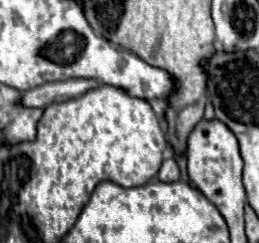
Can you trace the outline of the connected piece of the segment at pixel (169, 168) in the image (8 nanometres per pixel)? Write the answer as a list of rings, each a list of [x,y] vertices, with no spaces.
[[[174,158],[162,162],[162,168],[158,172],[158,180],[160,182],[178,182],[180,180],[180,170],[178,170],[178,164]]]

